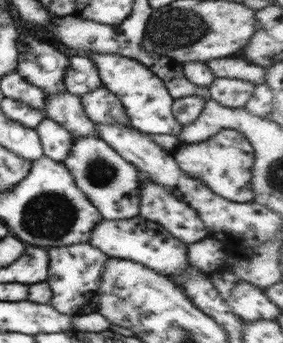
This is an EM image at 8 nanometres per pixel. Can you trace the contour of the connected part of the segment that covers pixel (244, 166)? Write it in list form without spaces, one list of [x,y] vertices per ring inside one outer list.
[[[225,129],[201,143],[180,143],[172,155],[185,174],[203,181],[215,195],[233,203],[254,201],[251,186],[254,148],[241,132]]]

